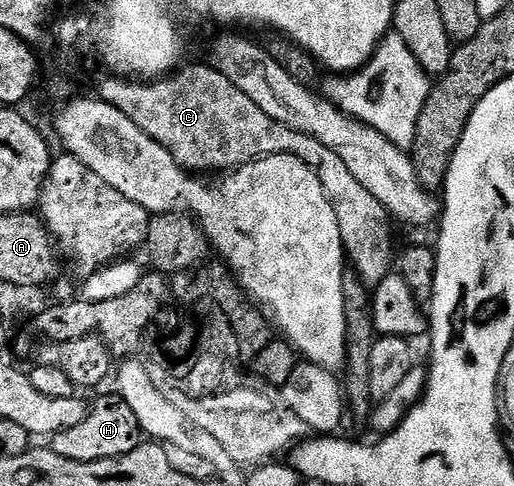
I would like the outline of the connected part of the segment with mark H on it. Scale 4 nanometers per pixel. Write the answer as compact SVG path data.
M111 392L103 398L98 398L89 403L84 420L72 428L64 428L59 434L49 439L48 446L64 456L64 460L80 460L91 462L92 460L108 460L116 456L124 456L124 452L132 452L132 448L141 446L144 441L144 433L125 400L117 393Z

